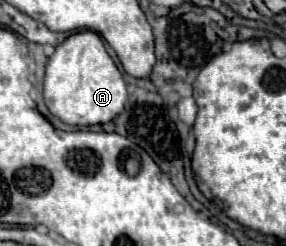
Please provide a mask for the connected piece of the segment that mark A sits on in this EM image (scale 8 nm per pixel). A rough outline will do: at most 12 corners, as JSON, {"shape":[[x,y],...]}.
{"shape":[[93,31],[69,35],[45,69],[47,109],[103,125],[127,85]]}

